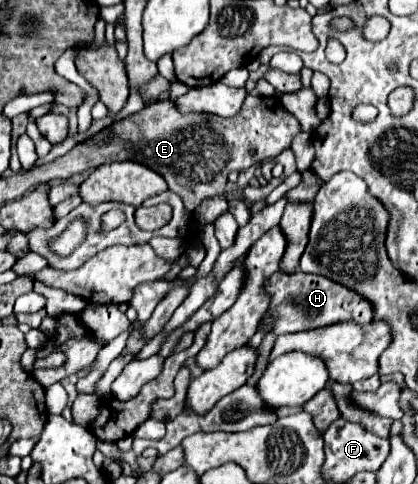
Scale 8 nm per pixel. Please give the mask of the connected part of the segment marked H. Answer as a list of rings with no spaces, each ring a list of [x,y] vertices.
[[[274,274],[266,282],[266,290],[272,296],[270,312],[274,312],[276,322],[272,332],[288,334],[300,330],[312,330],[318,326],[330,326],[338,320],[370,322],[374,318],[372,304],[358,292],[318,274]]]

